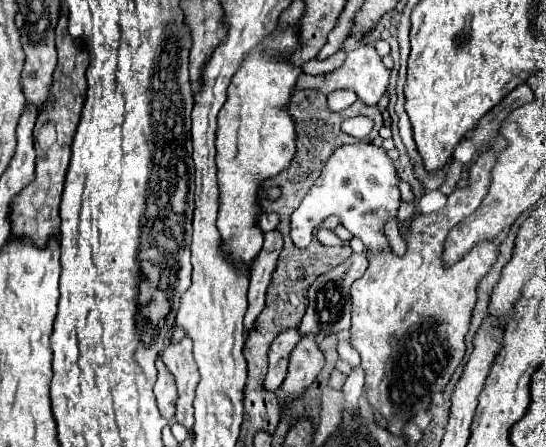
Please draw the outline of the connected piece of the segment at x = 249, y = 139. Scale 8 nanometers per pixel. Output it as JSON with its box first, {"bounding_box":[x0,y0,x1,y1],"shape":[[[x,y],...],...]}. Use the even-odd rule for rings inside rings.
{"bounding_box":[216,29,302,263],"shape":[[[274,29],[254,51],[244,59],[238,73],[234,75],[228,87],[228,101],[224,103],[218,115],[218,139],[216,139],[216,165],[218,165],[218,185],[220,185],[220,213],[218,229],[224,239],[224,251],[232,259],[242,259],[252,263],[258,255],[264,233],[260,231],[256,217],[262,213],[256,205],[256,191],[260,181],[278,175],[288,167],[296,153],[296,131],[294,121],[286,111],[286,105],[292,97],[294,83],[302,73],[300,67],[294,67],[286,61],[274,63],[274,55],[290,55],[298,41],[298,29],[278,31]],[[264,49],[270,49],[268,55],[262,55]]]}

